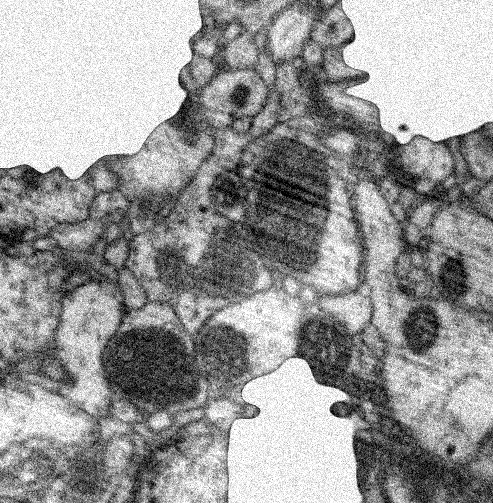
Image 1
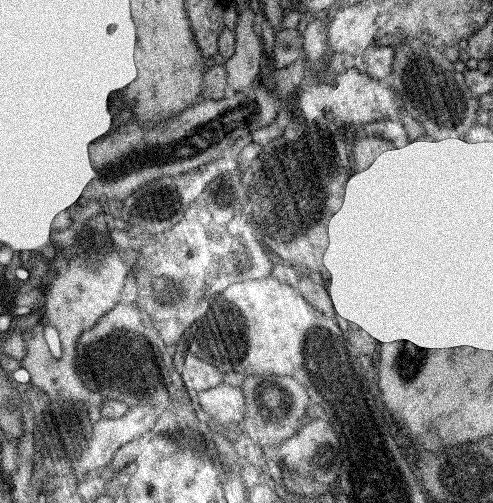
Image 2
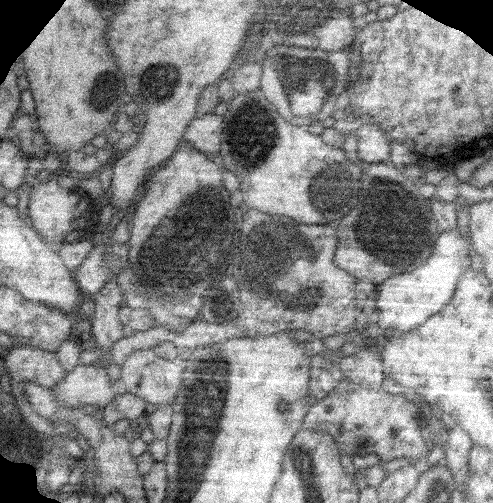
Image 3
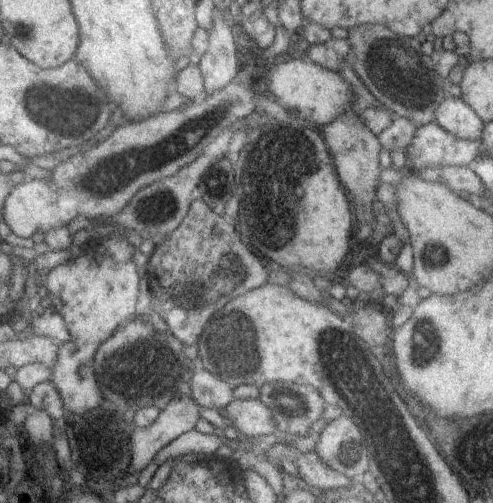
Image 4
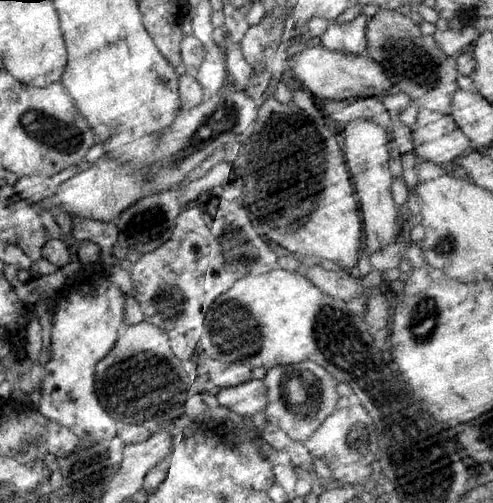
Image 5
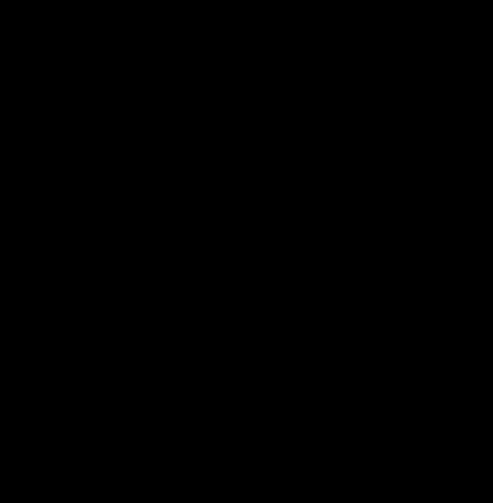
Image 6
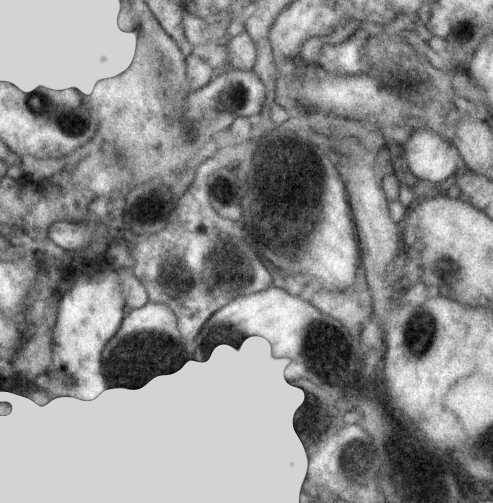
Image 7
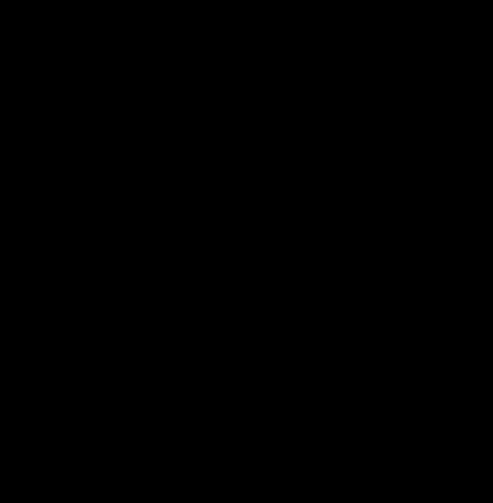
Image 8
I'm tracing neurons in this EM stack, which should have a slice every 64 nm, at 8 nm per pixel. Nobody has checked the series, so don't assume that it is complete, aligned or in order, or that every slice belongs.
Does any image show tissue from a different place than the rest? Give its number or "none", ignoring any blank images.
none

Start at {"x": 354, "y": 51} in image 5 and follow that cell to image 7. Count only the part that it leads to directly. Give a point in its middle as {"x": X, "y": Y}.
{"x": 351, "y": 57}

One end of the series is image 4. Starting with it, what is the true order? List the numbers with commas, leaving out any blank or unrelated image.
4, 2, 5, 7, 1, 3

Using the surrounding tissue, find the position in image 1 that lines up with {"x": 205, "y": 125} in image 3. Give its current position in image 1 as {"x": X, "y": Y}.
{"x": 360, "y": 322}

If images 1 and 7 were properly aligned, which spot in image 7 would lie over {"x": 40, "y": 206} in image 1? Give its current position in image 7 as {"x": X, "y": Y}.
{"x": 40, "y": 206}

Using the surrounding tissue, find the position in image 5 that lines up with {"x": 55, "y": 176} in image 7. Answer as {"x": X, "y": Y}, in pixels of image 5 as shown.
{"x": 49, "y": 194}

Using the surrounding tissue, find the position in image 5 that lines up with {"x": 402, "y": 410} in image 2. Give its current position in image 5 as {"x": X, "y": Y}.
{"x": 427, "y": 378}

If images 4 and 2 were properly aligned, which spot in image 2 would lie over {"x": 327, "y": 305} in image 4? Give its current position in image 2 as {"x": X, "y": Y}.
{"x": 324, "y": 306}

